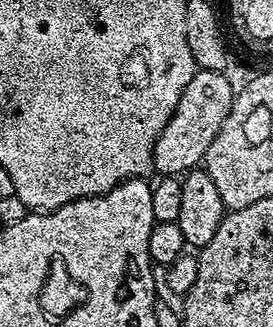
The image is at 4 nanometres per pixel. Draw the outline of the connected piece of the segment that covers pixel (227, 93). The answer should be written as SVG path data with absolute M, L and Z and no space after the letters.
M197 69L190 84L186 84L178 108L154 144L152 165L157 175L183 176L203 163L210 144L214 144L214 136L218 136L218 128L222 128L222 120L226 120L232 107L234 85L228 76L218 70Z

